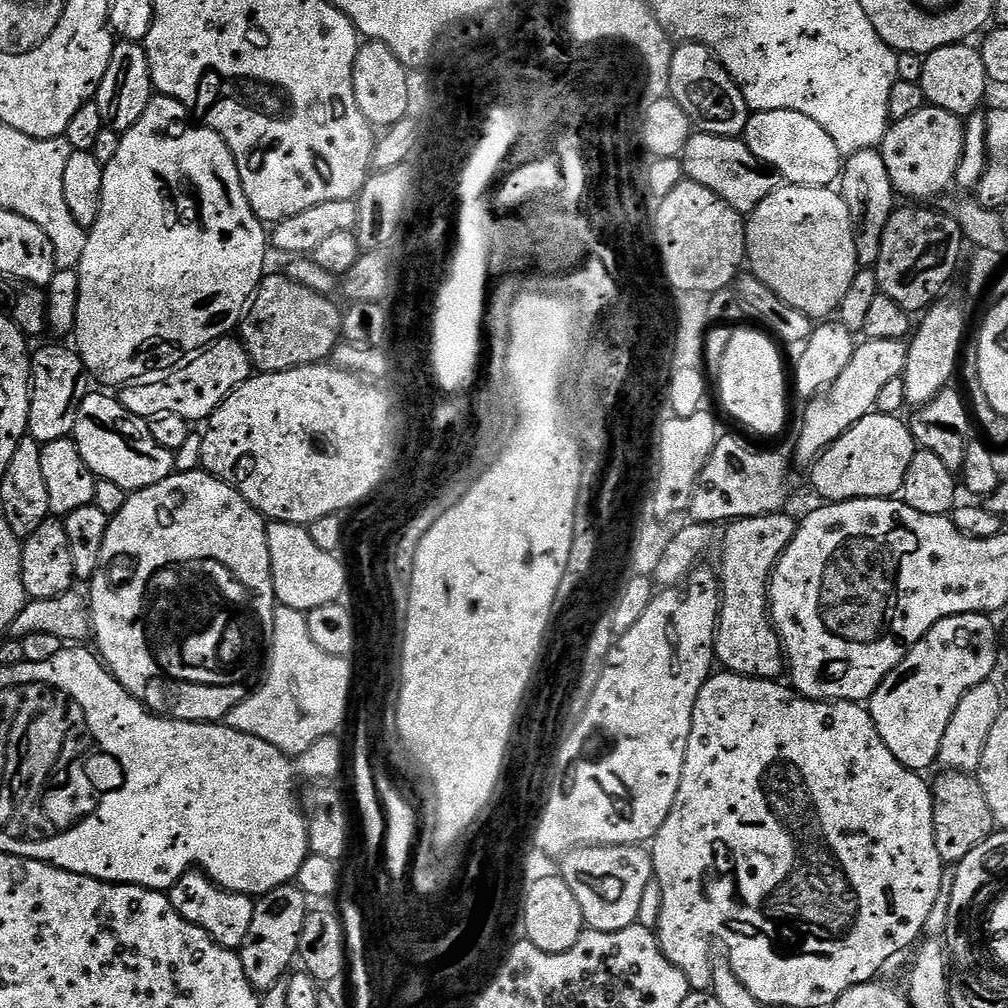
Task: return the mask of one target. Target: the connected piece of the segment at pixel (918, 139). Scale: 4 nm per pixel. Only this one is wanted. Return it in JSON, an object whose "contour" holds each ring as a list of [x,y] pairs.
{"contour":[[[925,106],[922,110],[918,110],[918,114],[910,114],[910,118],[895,121],[884,135],[882,145],[886,170],[890,174],[892,187],[901,197],[909,196],[912,199],[909,201],[912,202],[932,202],[945,195],[953,187],[958,162],[962,158],[963,141],[964,120],[941,108]]]}

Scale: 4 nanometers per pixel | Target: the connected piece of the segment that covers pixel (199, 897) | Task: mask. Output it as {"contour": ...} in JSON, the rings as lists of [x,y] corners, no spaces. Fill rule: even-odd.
{"contour":[[[199,870],[182,874],[182,878],[178,878],[178,882],[174,882],[174,886],[167,889],[166,895],[174,910],[178,910],[178,914],[182,914],[186,922],[206,930],[216,944],[239,950],[246,942],[250,934],[250,922],[254,922],[256,900],[253,897],[243,896],[218,886]]]}

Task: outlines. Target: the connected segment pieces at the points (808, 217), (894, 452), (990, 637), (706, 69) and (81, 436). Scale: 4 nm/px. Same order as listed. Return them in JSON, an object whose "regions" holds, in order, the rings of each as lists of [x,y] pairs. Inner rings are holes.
{"regions":[[[[831,187],[777,188],[747,217],[746,231],[751,275],[766,282],[782,302],[802,310],[802,314],[831,317],[828,315],[833,315],[846,298],[846,290],[857,283],[856,226],[843,195]]],[[[874,411],[862,422],[854,422],[838,442],[834,442],[810,466],[812,472],[812,488],[821,496],[821,501],[865,500],[866,498],[892,498],[903,489],[906,482],[906,470],[910,470],[910,462],[918,451],[918,445],[912,437],[911,427],[900,421],[899,415],[891,416],[885,412]]],[[[982,612],[958,614],[950,618],[942,618],[942,622],[934,625],[917,644],[886,674],[886,678],[874,690],[872,699],[866,707],[872,716],[878,734],[882,734],[882,742],[911,772],[927,773],[927,768],[940,759],[942,734],[946,734],[946,726],[950,726],[950,718],[954,718],[954,710],[958,702],[974,686],[987,684],[993,679],[992,671],[1000,660],[1000,640],[996,637],[996,624],[991,615]]],[[[680,42],[673,47],[670,62],[671,99],[699,131],[715,136],[743,137],[750,109],[736,79],[720,64],[720,60],[705,44]]],[[[90,392],[80,401],[72,436],[92,473],[99,479],[115,482],[129,494],[154,486],[173,475],[175,455],[166,450],[166,446],[158,446],[158,442],[154,442],[147,419],[130,414],[115,395]]]]}

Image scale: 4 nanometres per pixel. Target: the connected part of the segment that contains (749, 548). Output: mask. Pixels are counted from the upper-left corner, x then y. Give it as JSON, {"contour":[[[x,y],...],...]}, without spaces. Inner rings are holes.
{"contour":[[[787,511],[771,512],[765,516],[745,516],[743,520],[733,520],[723,529],[724,537],[720,540],[720,568],[718,567],[718,579],[720,581],[720,622],[716,633],[716,660],[721,669],[733,672],[739,676],[751,676],[753,680],[774,680],[779,681],[786,672],[786,657],[784,655],[784,646],[780,643],[780,635],[776,632],[776,625],[772,623],[770,609],[768,606],[768,585],[772,583],[772,571],[776,564],[782,558],[786,546],[794,538],[798,527],[797,517],[787,516]]]}

